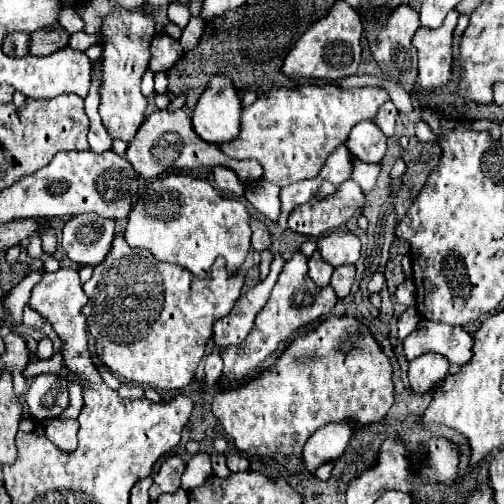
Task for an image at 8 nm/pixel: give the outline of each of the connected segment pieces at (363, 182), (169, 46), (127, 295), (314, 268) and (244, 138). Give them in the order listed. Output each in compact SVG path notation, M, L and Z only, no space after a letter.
M354 160L352 180L358 182L358 186L362 188L364 194L368 194L372 190L372 186L376 184L378 172L380 172L380 164L364 164L360 160Z
M164 28L158 32L158 36L154 36L150 50L152 50L152 60L150 60L150 70L152 72L170 70L178 62L178 58L184 54L182 46L176 44L176 40L168 38Z
M116 220L116 238L108 258L94 268L94 276L82 286L88 304L82 314L88 322L90 334L96 338L96 352L100 362L114 374L132 384L148 384L148 388L180 390L194 379L196 368L204 356L206 344L212 338L212 324L226 316L240 296L244 272L226 270L224 258L218 258L208 278L196 278L192 272L156 260L148 250L130 248L124 242L126 220Z
M318 250L310 256L308 266L310 266L310 278L312 278L318 286L328 286L328 284L330 284L330 276L332 276L334 268L320 258L320 252L318 252Z
M298 86L298 88L278 88L270 90L264 96L260 96L250 106L250 122L240 124L240 134L232 142L222 144L220 148L238 160L254 158L264 168L264 178L280 188L306 180L316 178L322 170L326 158L330 152L334 152L338 146L346 144L350 130L362 122L372 120L377 114L378 108L388 100L388 92L382 88L338 88L338 86Z

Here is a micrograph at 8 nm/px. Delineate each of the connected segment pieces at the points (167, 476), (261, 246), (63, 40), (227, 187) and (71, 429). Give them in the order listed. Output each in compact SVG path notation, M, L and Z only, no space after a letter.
M170 456L164 460L160 472L154 476L154 484L150 488L150 500L156 502L160 494L172 494L180 488L180 476L184 472L184 462L180 456Z
M252 218L252 220L250 220L250 228L252 228L252 248L254 248L256 252L268 250L270 244L272 244L272 236L270 236L266 224L264 224L262 220Z
M52 24L48 28L40 28L30 34L28 54L30 56L48 56L58 52L68 44L68 34L60 24Z
M216 166L216 168L212 168L212 172L214 172L214 182L220 190L230 192L232 196L244 196L244 186L230 168Z
M54 418L48 422L46 426L46 436L62 450L72 452L78 444L76 440L78 434L78 420L70 420L70 418Z

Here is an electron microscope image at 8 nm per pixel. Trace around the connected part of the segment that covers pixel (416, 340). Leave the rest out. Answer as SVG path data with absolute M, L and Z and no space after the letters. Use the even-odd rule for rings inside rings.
M420 320L416 332L404 338L404 352L408 360L414 360L426 352L436 352L448 358L452 366L462 366L472 358L472 336L460 326Z

